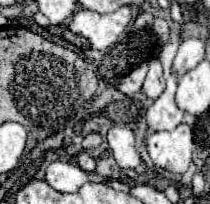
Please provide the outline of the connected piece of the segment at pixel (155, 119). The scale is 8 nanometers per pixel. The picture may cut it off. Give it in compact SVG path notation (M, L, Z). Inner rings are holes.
M160 56L162 64L166 64L164 78L166 78L166 88L164 92L152 102L152 106L146 112L146 122L148 128L152 130L174 130L178 124L182 124L184 112L176 106L174 102L174 92L176 92L176 78L170 72L170 60L168 56ZM166 60L166 62L164 62Z

